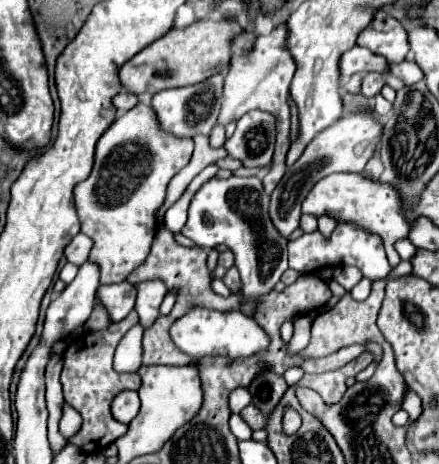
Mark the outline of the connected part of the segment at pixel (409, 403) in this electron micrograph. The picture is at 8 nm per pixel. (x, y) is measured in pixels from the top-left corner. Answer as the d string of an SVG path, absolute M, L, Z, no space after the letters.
M406 389L406 393L404 393L404 401L402 401L402 409L408 411L408 415L410 415L410 423L416 421L416 417L420 415L422 401L420 401L420 397L418 397L412 389Z

